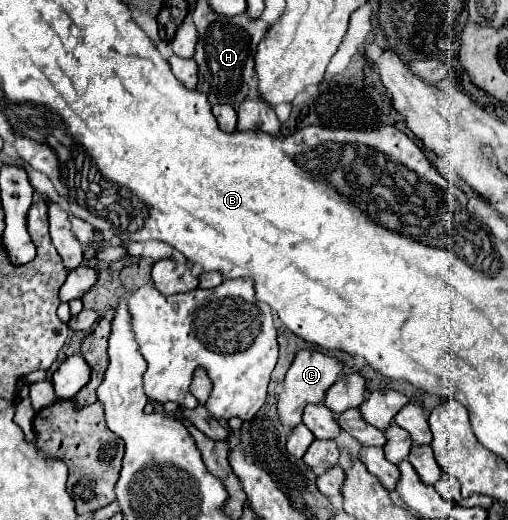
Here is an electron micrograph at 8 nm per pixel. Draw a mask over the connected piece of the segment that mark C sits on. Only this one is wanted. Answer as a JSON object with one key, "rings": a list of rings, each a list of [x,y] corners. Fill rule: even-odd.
{"rings":[[[310,349],[298,351],[294,361],[292,361],[292,365],[290,365],[290,369],[286,371],[284,391],[278,397],[278,415],[280,415],[280,421],[286,423],[288,427],[296,427],[302,421],[304,407],[308,403],[322,403],[326,391],[338,381],[340,371],[342,371],[342,361],[338,361],[332,355],[324,355],[320,351],[310,351]]]}

